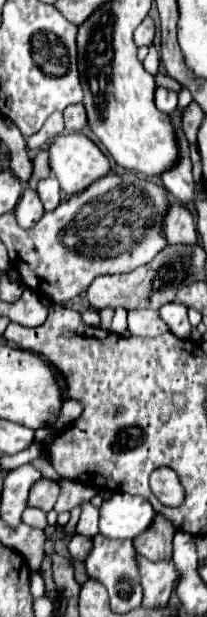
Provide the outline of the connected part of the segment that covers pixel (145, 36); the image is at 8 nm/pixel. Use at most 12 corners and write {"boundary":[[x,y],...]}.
{"boundary":[[147,16],[135,30],[137,46],[151,46],[155,22]]}

